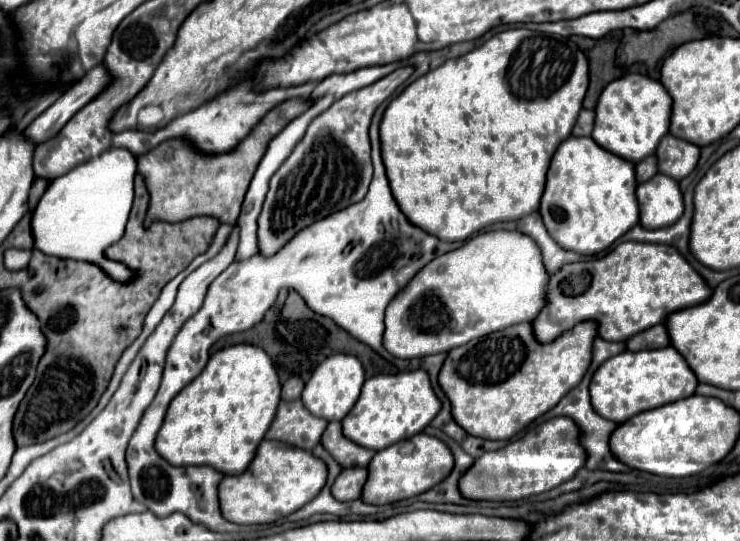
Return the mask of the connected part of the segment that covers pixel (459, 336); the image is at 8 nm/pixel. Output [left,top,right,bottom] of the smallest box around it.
[382,231,548,359]

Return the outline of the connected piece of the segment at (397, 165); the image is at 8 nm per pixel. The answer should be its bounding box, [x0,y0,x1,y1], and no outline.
[380,29,588,241]

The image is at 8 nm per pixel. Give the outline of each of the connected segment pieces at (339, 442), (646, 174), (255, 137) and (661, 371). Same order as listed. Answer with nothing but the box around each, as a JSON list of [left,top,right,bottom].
[[322,421,374,467],[634,155,658,183],[138,99,308,227],[590,345,698,423]]

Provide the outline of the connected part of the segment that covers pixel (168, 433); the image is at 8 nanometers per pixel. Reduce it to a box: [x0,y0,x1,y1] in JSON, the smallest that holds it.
[154,345,280,475]

